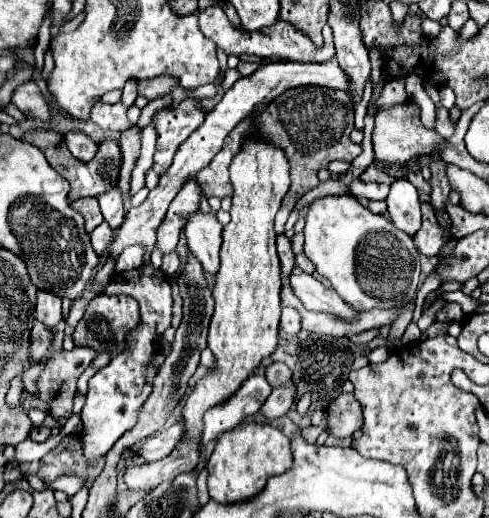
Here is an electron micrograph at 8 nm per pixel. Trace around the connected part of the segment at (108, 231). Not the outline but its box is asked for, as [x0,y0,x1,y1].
[90,222,114,256]

